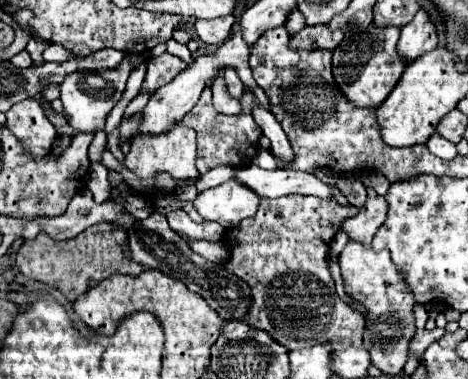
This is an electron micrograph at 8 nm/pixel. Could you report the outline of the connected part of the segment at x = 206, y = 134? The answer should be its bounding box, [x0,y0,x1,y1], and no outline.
[183,87,263,173]

